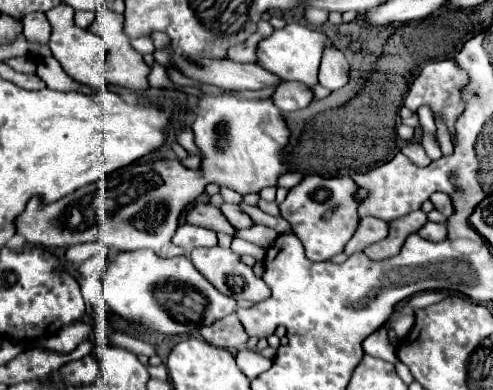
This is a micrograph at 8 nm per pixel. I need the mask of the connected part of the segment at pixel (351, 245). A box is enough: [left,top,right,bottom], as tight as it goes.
[344,217,388,255]

